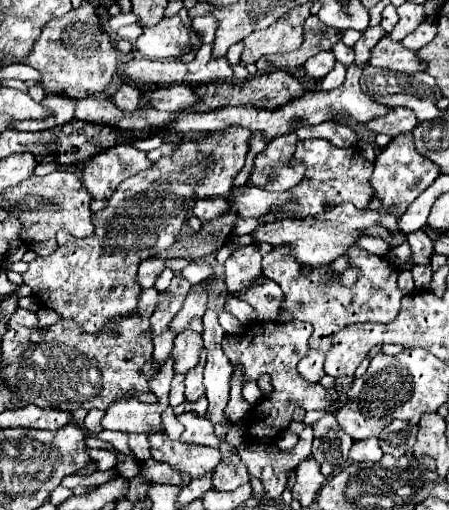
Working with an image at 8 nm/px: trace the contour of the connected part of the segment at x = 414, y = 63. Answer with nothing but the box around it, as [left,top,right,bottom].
[370,37,426,73]

